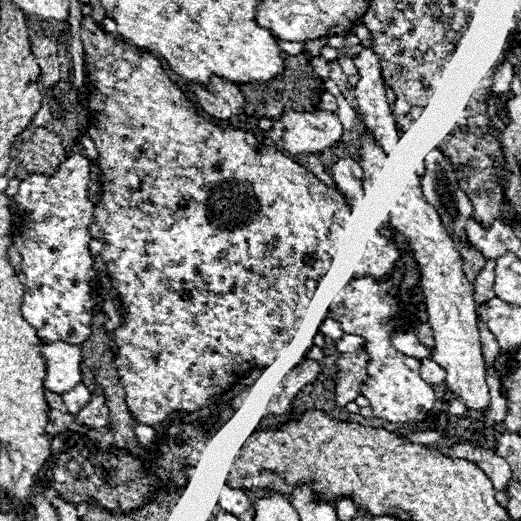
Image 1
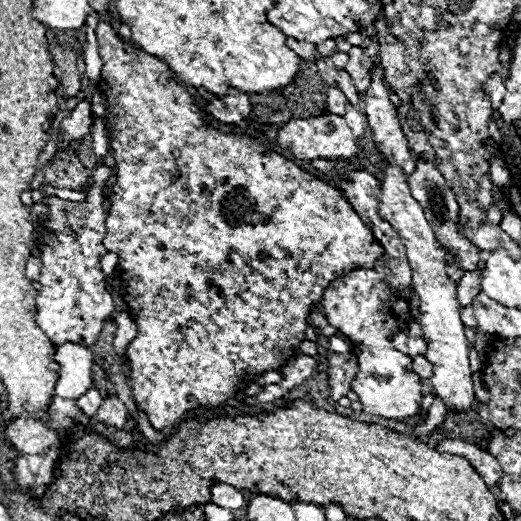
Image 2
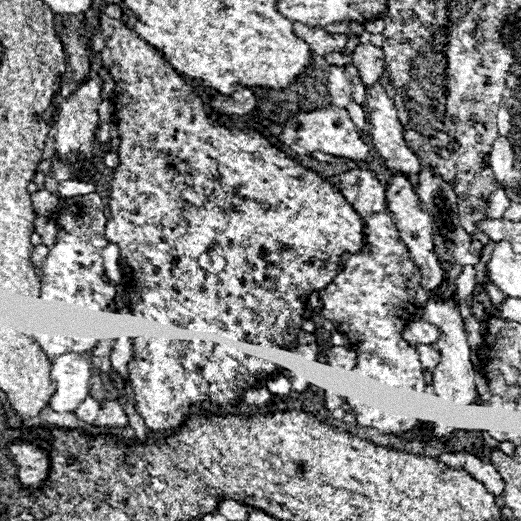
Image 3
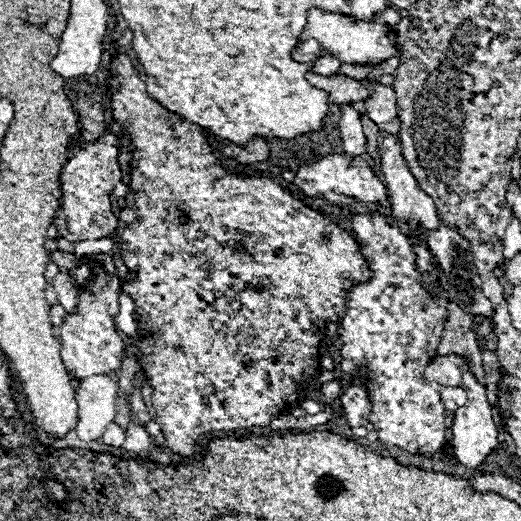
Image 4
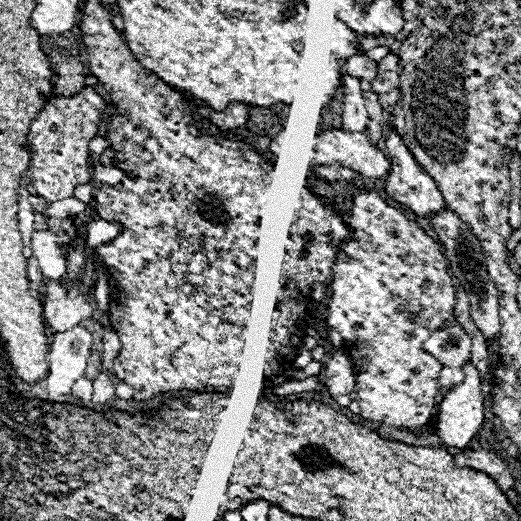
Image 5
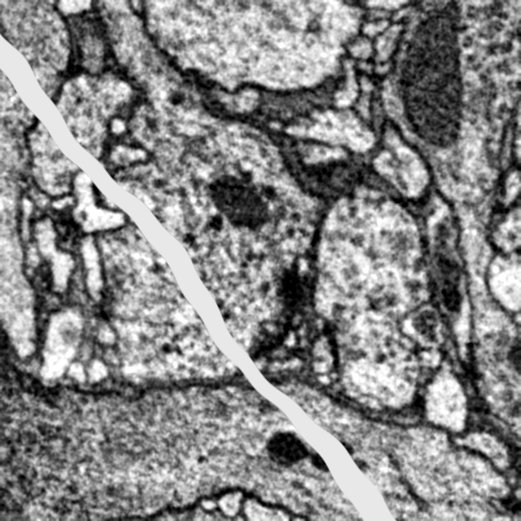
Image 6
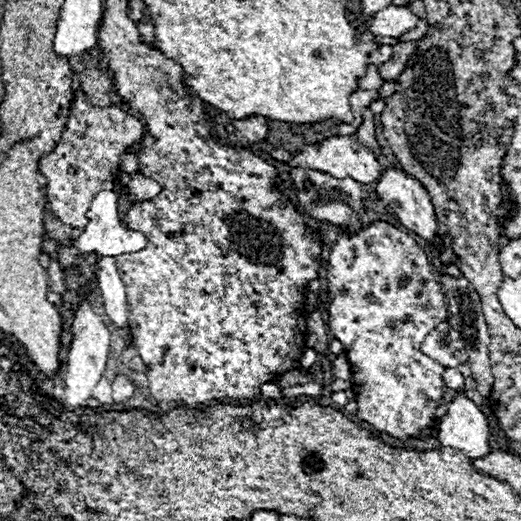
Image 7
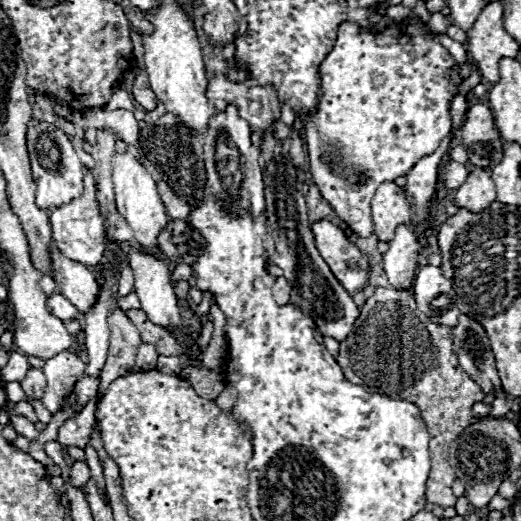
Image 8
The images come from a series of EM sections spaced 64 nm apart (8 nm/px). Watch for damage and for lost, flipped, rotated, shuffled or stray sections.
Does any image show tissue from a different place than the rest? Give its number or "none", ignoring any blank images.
8

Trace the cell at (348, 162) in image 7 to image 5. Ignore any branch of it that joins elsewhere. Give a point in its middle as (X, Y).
(355, 150)

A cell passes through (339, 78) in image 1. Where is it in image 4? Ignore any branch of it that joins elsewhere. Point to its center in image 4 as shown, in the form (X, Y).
(372, 130)

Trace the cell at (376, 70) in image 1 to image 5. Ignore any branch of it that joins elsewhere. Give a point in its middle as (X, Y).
(409, 184)

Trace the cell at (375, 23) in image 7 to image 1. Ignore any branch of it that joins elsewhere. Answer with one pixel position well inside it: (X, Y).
(309, 0)

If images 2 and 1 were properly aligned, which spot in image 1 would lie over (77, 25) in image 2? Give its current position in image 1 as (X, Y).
(63, 18)

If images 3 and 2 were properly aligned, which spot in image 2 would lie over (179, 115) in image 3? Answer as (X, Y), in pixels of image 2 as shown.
(177, 125)

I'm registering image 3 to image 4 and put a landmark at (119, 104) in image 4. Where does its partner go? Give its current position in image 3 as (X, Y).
(111, 48)

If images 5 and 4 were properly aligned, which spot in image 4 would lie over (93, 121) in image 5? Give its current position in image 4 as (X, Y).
(121, 166)

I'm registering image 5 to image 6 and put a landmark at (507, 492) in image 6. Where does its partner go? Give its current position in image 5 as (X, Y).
(513, 514)

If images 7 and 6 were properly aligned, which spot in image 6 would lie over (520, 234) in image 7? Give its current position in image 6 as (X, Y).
(515, 213)

